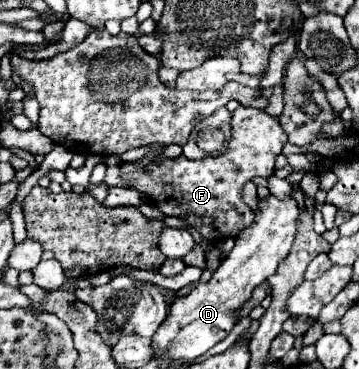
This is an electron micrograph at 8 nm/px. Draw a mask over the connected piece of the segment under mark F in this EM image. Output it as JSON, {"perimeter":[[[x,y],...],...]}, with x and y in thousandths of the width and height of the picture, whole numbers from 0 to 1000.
{"perimeter":[[[660,290],[649,306],[649,366],[632,388],[632,409],[610,425],[565,425],[532,436],[521,425],[460,431],[443,447],[415,447],[398,463],[370,458],[365,442],[343,442],[343,485],[359,507],[376,507],[409,528],[409,545],[443,561],[460,583],[515,593],[577,648],[593,642],[660,642],[710,593],[694,556],[682,556],[671,518],[682,496],[710,480],[749,480],[766,469],[766,425],[788,409],[799,377],[777,328],[727,295]]]}

